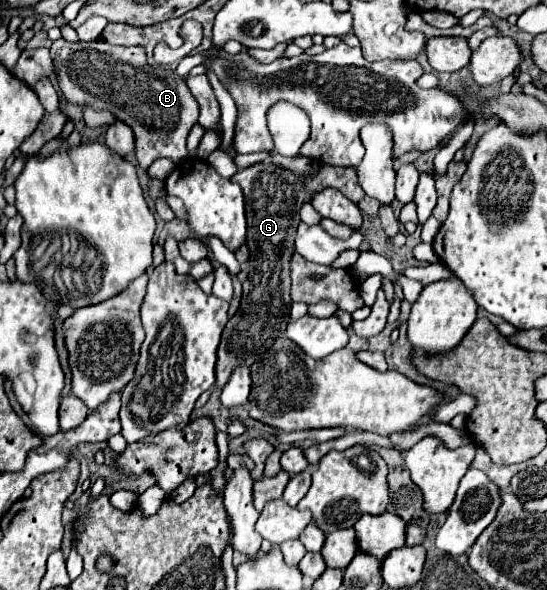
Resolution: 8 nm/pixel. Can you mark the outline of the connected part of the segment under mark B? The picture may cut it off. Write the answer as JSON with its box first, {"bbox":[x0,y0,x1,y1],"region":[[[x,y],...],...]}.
{"bbox":[51,38,199,170],"region":[[[59,38],[51,44],[51,58],[69,102],[93,110],[109,110],[133,128],[141,168],[147,170],[157,158],[171,158],[175,164],[187,158],[185,140],[199,118],[197,100],[177,72],[149,66],[143,46],[111,46],[101,38],[71,44]]]}

